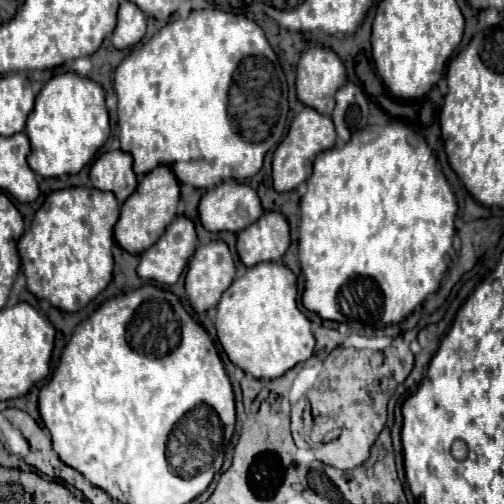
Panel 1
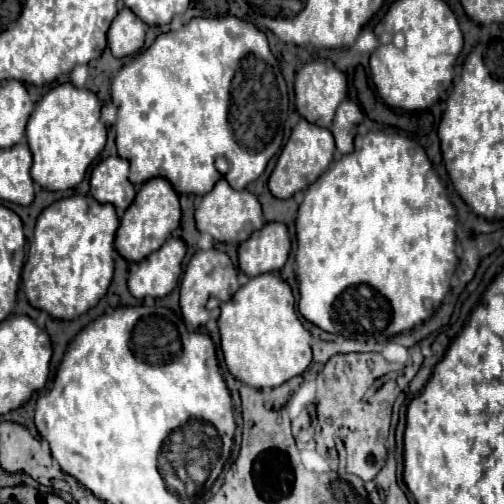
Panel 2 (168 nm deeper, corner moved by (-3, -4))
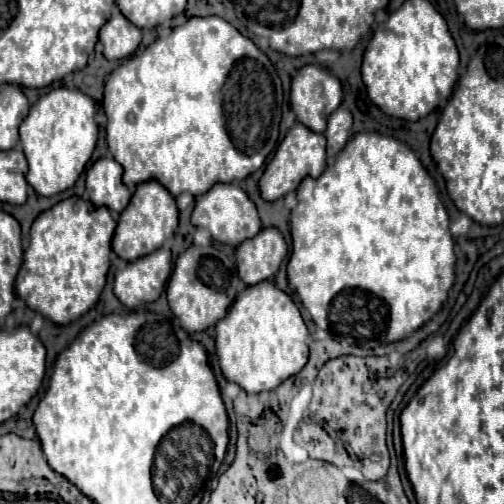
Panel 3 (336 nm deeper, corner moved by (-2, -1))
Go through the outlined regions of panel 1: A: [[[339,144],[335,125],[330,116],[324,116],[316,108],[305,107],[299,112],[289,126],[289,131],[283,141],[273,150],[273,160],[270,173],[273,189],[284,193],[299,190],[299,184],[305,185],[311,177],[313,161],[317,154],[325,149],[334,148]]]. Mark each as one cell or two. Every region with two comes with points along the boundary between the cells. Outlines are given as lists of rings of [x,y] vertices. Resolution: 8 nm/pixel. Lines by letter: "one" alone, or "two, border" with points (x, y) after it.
A: one

